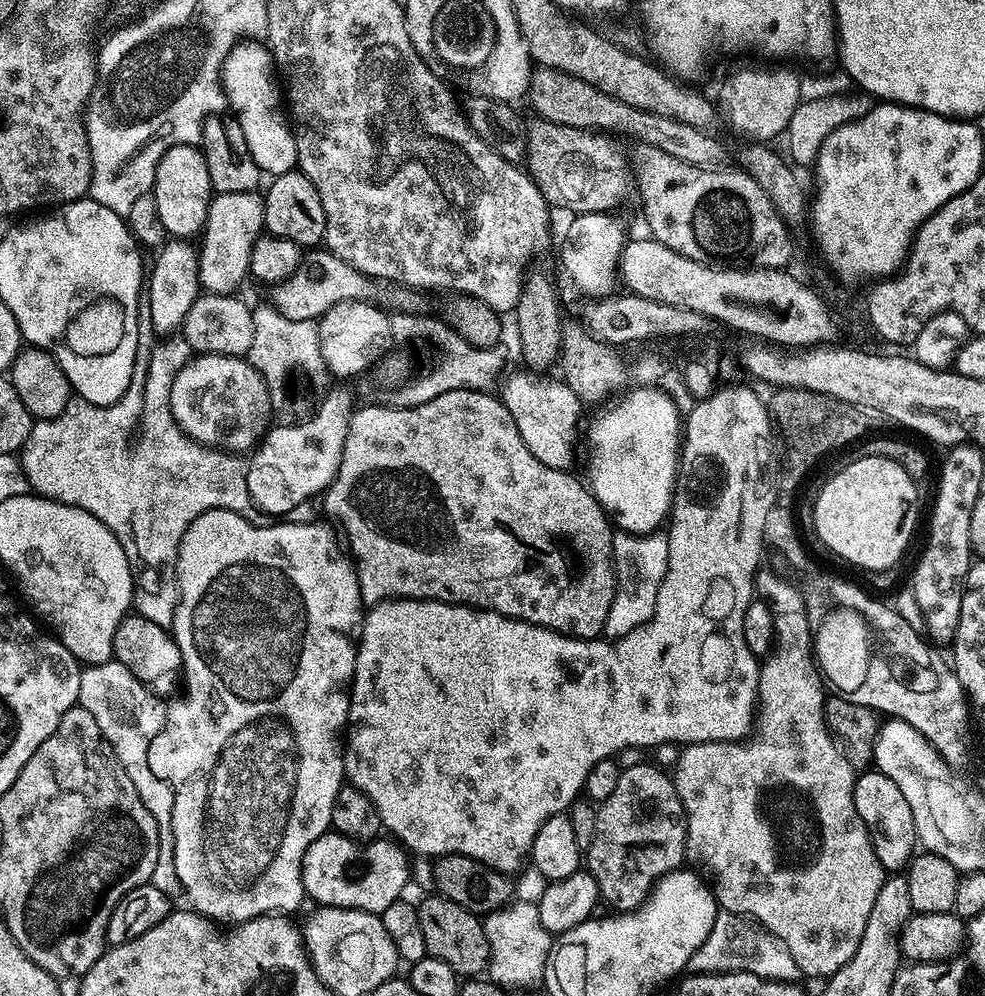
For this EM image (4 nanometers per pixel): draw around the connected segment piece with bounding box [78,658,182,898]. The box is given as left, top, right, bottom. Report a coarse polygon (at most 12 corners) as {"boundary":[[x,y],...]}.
{"boundary":[[115,658],[80,674],[79,707],[158,822],[150,882],[176,898],[174,790],[148,765],[166,704]]}

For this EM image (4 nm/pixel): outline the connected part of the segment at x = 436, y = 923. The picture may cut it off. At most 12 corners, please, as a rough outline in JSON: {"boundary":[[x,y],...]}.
{"boundary":[[428,894],[419,901],[427,955],[457,977],[491,959],[484,920]]}

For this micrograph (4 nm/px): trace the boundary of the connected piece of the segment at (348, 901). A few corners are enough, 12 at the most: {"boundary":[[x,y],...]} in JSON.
{"boundary":[[335,830],[302,862],[320,906],[382,913],[409,887],[395,839]]}

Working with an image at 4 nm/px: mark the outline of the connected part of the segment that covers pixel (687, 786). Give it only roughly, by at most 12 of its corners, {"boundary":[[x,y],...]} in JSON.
{"boundary":[[799,587],[754,731],[679,749],[684,854],[807,976],[886,873],[824,720]]}

